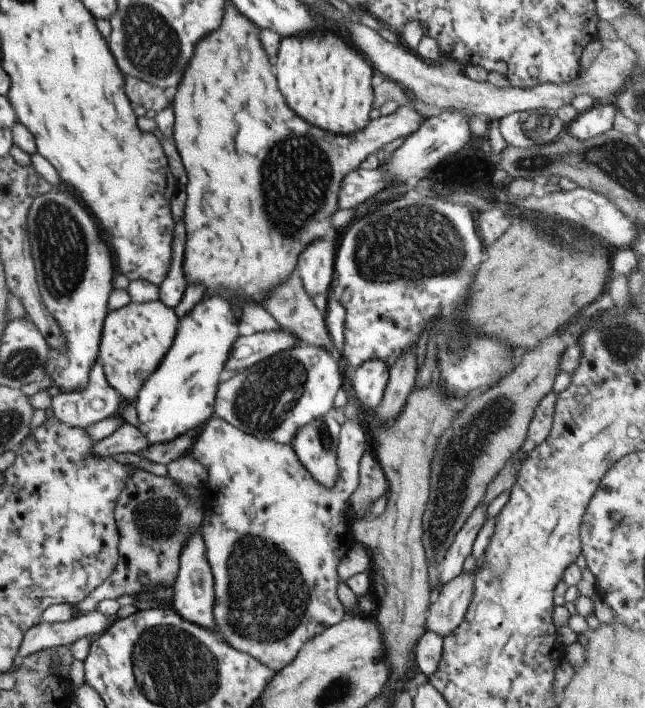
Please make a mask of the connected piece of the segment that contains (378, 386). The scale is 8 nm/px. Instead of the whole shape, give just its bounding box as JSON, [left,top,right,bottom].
[351,360,389,410]

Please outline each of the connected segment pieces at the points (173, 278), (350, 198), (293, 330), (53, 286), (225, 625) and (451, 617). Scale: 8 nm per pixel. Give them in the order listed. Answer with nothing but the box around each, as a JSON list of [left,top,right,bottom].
[[158,220,185,309],[337,168,391,209],[263,274,341,357],[26,187,116,393],[189,416,370,673],[426,567,479,637]]

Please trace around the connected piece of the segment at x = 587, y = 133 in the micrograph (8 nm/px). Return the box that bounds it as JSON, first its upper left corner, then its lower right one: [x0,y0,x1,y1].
[565,104,616,140]

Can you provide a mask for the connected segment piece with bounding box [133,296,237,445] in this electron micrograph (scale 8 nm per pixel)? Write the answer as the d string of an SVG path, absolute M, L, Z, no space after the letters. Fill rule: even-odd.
M207 296L201 302L193 306L193 310L178 319L177 330L173 336L173 342L167 354L161 360L161 364L155 368L155 372L145 380L145 384L135 396L133 405L137 414L137 430L143 434L143 438L151 445L169 440L175 440L177 436L199 428L213 412L213 396L219 372L223 368L223 362L229 354L229 348L233 340L237 338L237 322L231 314L229 304L219 296Z

